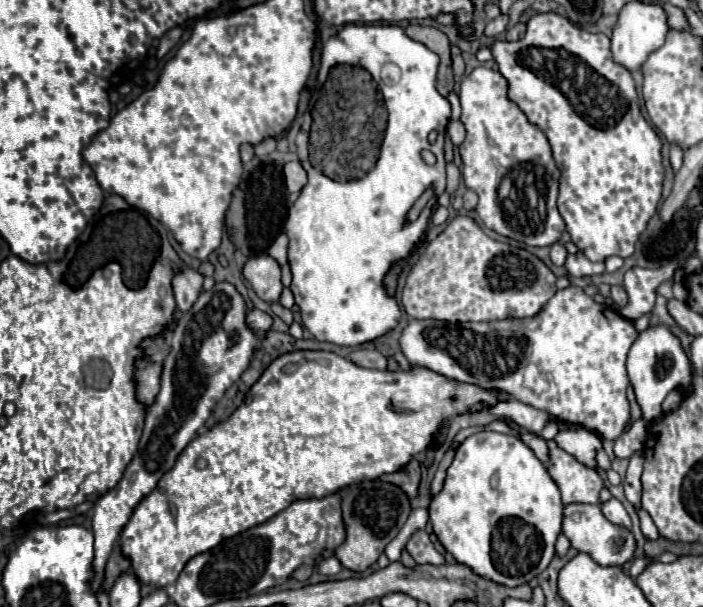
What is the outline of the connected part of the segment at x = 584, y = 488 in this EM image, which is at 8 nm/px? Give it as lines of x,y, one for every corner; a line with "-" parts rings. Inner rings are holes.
549,440
549,464
547,472
561,490
563,504
599,504
599,492
603,478
597,470
591,470
575,456
563,452
555,440

